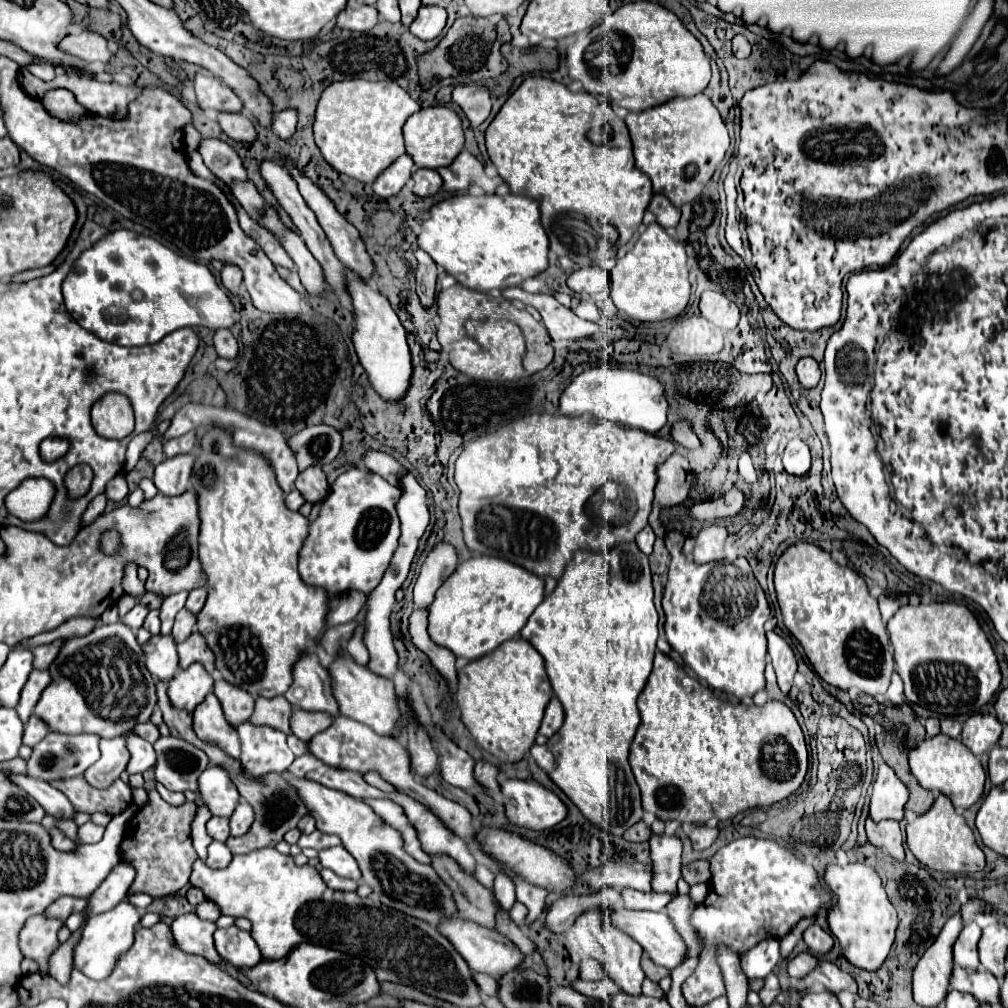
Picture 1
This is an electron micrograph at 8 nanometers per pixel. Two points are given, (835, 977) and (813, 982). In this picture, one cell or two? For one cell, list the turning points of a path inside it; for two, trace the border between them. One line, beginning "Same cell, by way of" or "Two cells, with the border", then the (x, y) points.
Same cell, by way of (830, 985), (818, 978)

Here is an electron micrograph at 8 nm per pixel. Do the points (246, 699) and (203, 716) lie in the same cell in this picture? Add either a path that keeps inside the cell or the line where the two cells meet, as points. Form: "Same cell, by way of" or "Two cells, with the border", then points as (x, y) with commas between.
Two cells, with the border (213, 692), (214, 695), (216, 695), (216, 697), (218, 698), (218, 701), (220, 701), (221, 703), (226, 721), (228, 721), (230, 725), (235, 726)

